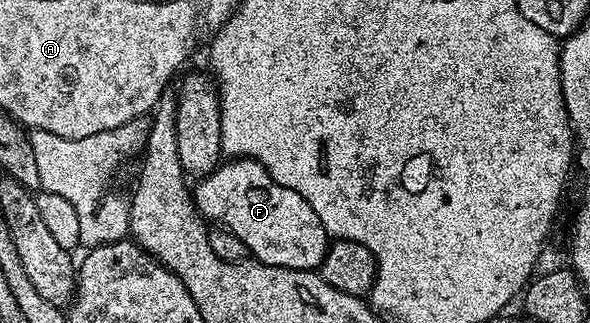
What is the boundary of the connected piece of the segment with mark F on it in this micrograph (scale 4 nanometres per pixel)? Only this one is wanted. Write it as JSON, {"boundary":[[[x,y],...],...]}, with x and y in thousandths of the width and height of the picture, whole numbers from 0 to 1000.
{"boundary":[[[417,492],[380,495],[332,573],[337,576],[329,576],[327,607],[339,672],[402,728],[431,805],[469,827],[534,839],[551,802],[558,728],[551,703],[544,703],[537,653],[531,653],[503,591],[476,579],[442,505]]]}

